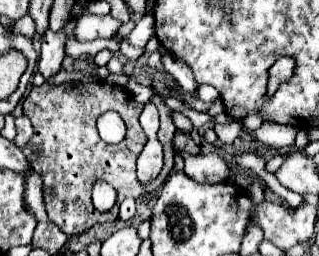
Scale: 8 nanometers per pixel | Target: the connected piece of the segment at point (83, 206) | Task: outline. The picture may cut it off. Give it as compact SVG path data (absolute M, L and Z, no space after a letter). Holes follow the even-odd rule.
M75 80L75 82L63 82L63 84L57 84L57 86L55 86L55 84L47 84L47 82L45 82L45 84L41 84L41 86L33 86L33 88L31 88L31 92L29 92L29 96L27 96L27 98L25 98L25 102L23 102L23 112L25 112L27 116L29 116L29 120L31 120L31 124L33 124L33 130L35 130L35 132L33 132L33 138L31 138L31 140L29 140L29 142L27 142L25 146L23 146L23 148L25 148L23 152L25 152L25 156L29 156L29 164L33 164L33 170L35 170L35 172L37 172L37 174L39 174L39 176L43 178L43 194L45 194L45 204L47 204L47 214L49 214L49 220L51 220L51 222L55 222L55 224L57 224L57 226L59 226L59 228L61 228L61 230L63 230L63 232L65 232L67 236L77 236L77 234L81 234L81 232L85 232L85 230L89 230L89 228L93 228L95 224L103 224L103 222L113 222L113 220L117 220L117 210L115 210L115 208L117 208L117 206L119 206L119 204L121 204L121 202L123 202L125 198L141 198L141 196L143 196L143 194L147 194L147 192L155 192L155 190L159 190L159 188L161 188L161 184L163 184L163 182L167 180L167 176L169 176L169 172L171 172L174 166L175 152L173 149L173 136L175 136L175 124L173 124L173 118L171 118L171 108L167 108L167 106L165 106L165 102L163 102L163 100L161 100L159 96L151 96L151 102L153 102L153 104L155 104L155 106L159 108L159 116L161 116L161 128L159 128L159 142L163 144L164 164L161 172L159 172L159 176L157 176L157 178L155 178L155 180L153 180L151 184L147 184L147 186L145 186L145 184L141 184L141 182L137 180L137 174L135 174L135 162L137 162L137 158L139 158L139 154L141 154L141 150L143 150L143 146L145 146L145 142L147 142L147 136L143 134L143 128L141 128L141 124L139 124L139 114L141 114L141 110L143 110L143 104L137 104L135 100L131 100L131 96L129 96L129 92L127 92L127 90L123 90L123 88L119 88L119 86L113 86L113 84L107 84L107 82L97 82L97 84L83 84L83 82L79 82L79 80ZM107 110L117 110L117 112L121 114L121 118L125 120L125 124L127 124L127 136L125 136L125 140L123 140L123 142L119 142L117 146L111 146L111 144L105 144L105 142L103 142L103 140L99 138L99 134L97 134L97 128L95 128L95 122L97 122L97 118L99 118L99 116L101 116L103 112L107 112ZM95 180L105 180L105 182L109 182L109 184L111 184L111 186L113 186L113 188L117 190L117 204L115 204L115 208L113 208L111 212L107 212L107 214L101 214L101 212L97 212L97 210L93 208L93 204L91 204L91 186L93 186L93 182L95 182Z

